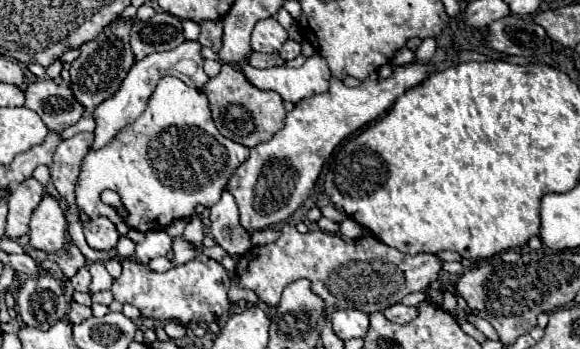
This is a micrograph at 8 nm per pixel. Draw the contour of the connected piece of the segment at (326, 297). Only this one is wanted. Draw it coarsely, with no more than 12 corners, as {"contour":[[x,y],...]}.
{"contour":[[281,223],[239,283],[277,307],[309,279],[327,311],[385,311],[439,277],[433,253]]}

